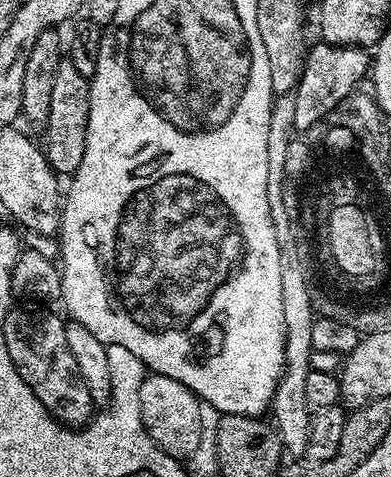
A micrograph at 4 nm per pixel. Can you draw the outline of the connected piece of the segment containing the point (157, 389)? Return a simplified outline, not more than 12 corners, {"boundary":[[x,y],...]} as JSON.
{"boundary":[[146,374],[141,420],[155,445],[185,461],[199,446],[202,400]]}

